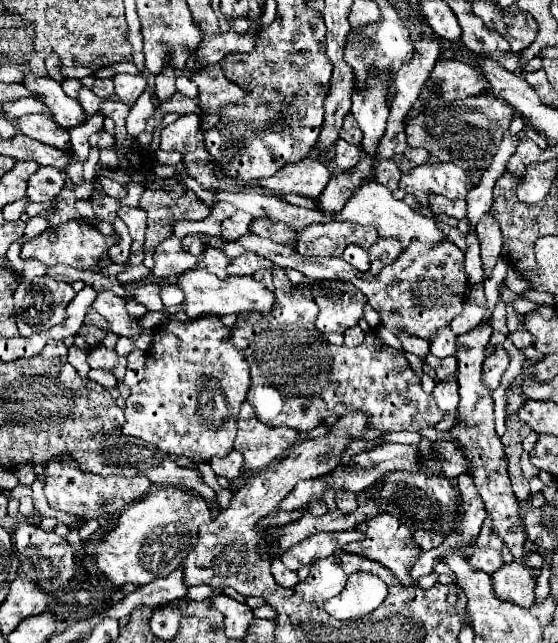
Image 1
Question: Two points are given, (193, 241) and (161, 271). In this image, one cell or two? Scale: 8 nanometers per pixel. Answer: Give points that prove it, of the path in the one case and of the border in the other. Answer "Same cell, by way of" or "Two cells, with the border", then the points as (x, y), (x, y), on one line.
Two cells, with the border (182, 239), (183, 249), (187, 253), (191, 253), (191, 255), (194, 255), (196, 258), (200, 260)

